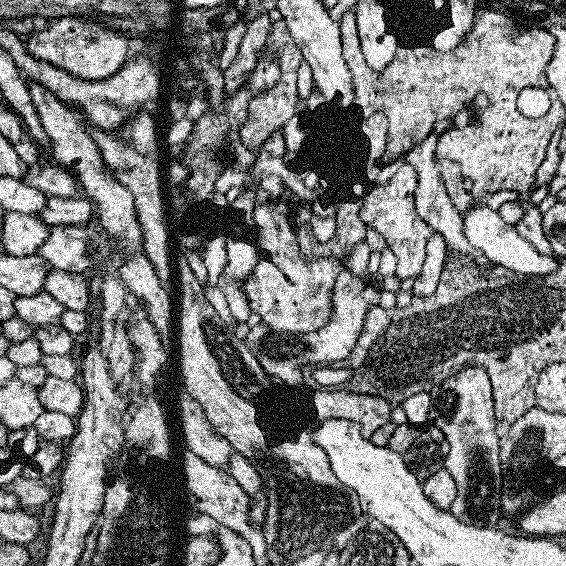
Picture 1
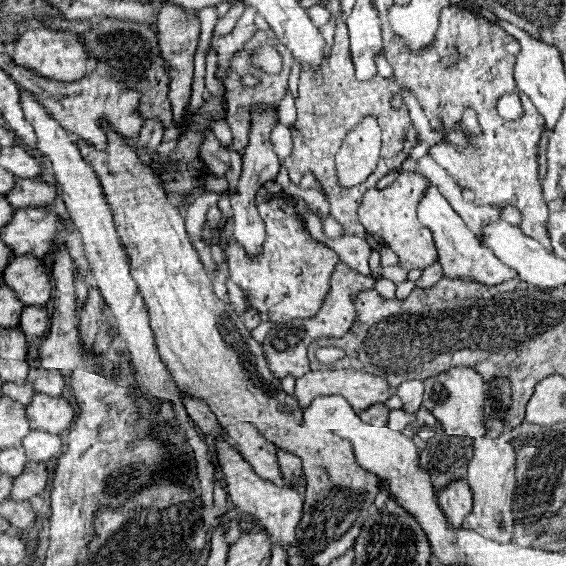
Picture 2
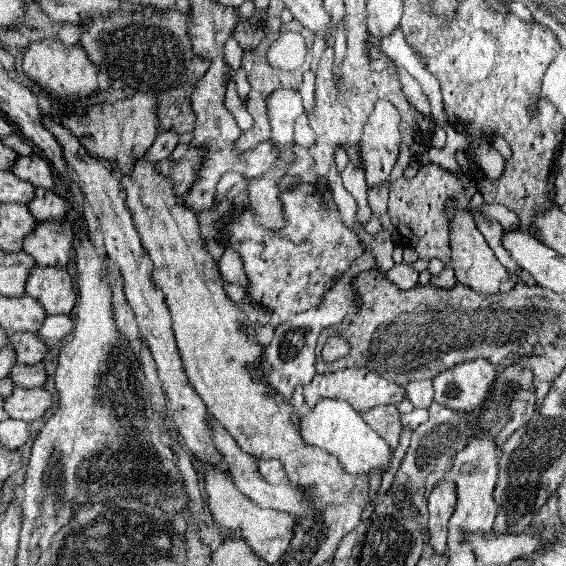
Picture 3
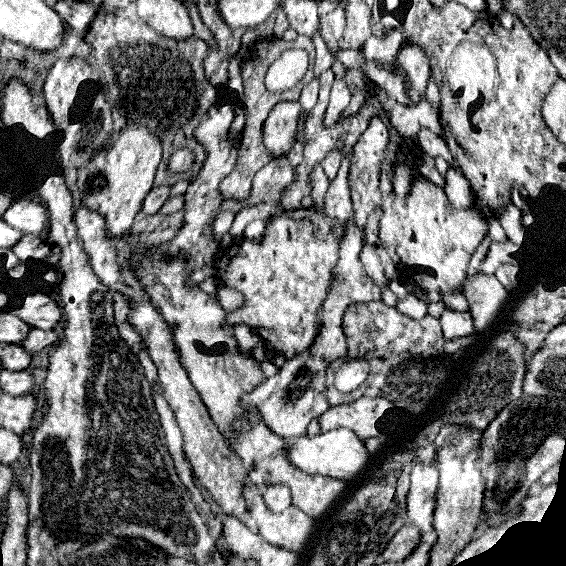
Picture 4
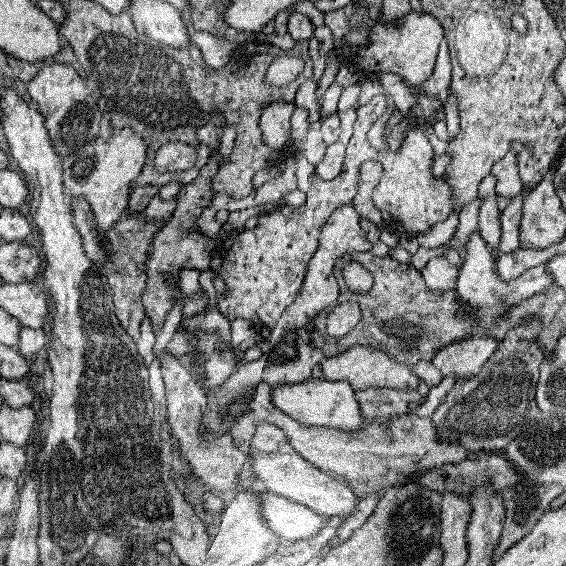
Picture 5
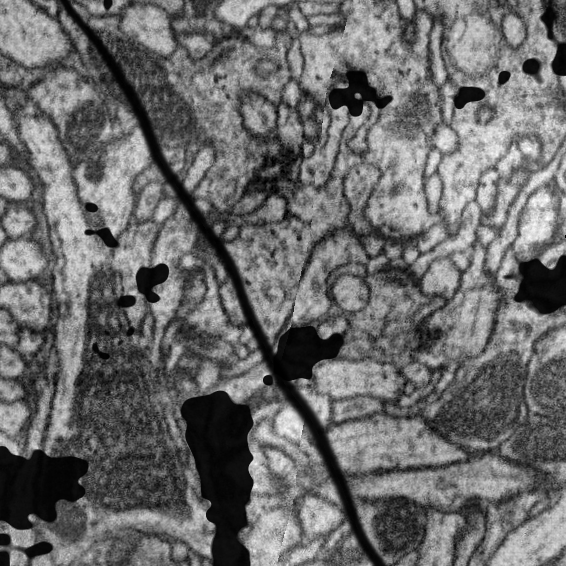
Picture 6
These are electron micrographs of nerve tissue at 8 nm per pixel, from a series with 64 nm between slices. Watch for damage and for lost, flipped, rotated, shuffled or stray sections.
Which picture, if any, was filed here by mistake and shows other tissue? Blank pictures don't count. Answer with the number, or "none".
none

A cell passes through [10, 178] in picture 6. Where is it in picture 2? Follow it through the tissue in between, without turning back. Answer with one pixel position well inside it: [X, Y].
[13, 158]

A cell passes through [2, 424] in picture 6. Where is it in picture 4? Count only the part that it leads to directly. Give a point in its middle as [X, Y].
[13, 413]

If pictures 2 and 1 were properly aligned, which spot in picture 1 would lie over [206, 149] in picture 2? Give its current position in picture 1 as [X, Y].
[209, 154]

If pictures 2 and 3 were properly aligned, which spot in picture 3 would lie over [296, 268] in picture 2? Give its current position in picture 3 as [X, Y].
[321, 260]

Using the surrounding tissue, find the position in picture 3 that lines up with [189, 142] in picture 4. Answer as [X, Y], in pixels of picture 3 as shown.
[186, 108]

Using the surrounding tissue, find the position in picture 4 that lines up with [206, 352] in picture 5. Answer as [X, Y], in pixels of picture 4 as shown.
[211, 365]

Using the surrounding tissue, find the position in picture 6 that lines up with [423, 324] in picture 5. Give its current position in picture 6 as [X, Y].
[415, 329]

